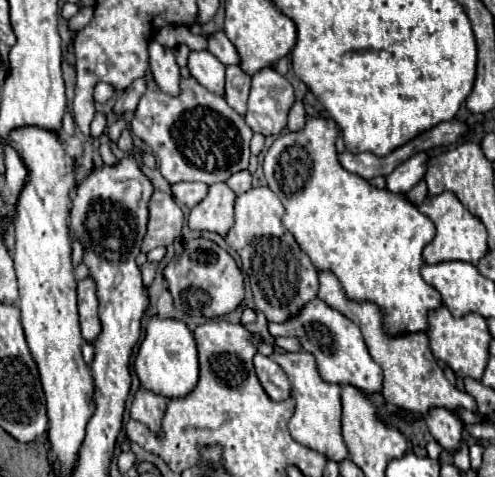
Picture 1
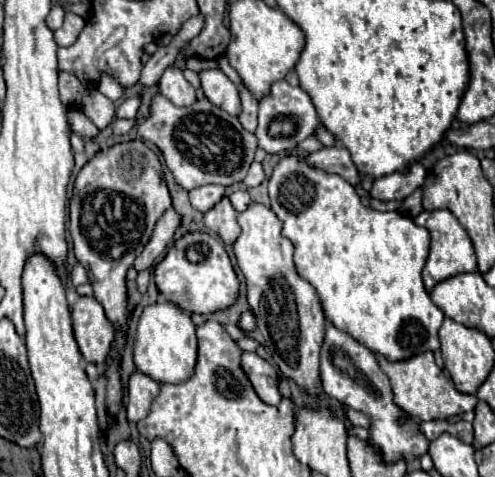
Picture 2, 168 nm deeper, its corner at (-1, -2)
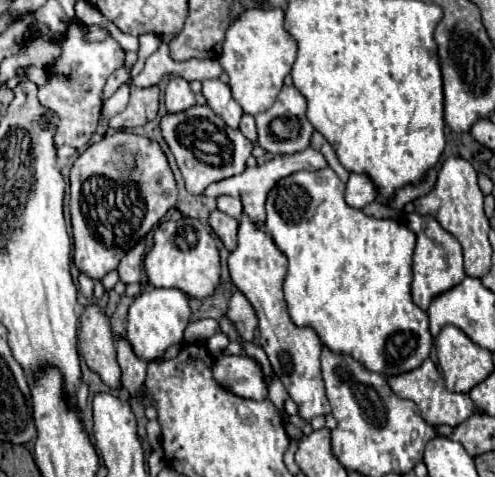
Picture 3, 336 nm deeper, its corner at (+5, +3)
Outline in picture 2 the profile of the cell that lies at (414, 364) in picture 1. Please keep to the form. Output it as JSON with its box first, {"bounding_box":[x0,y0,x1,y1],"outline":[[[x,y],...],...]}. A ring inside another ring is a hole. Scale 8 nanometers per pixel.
{"bounding_box":[377,351,477,421],"outline":[[[431,351],[409,357],[407,361],[387,361],[385,357],[377,355],[377,361],[381,369],[387,373],[391,379],[391,389],[393,389],[393,401],[411,417],[421,419],[421,421],[431,421],[431,419],[447,419],[455,413],[465,413],[473,411],[477,405],[475,395],[463,395],[461,391],[455,389],[453,381],[447,381],[445,373],[437,367],[435,357]]]}

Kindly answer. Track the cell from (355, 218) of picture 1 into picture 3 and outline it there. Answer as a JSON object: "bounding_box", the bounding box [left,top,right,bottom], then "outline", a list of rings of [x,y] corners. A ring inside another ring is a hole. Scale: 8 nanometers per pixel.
{"bounding_box":[265,172,433,378],"outline":[[[295,172],[283,180],[277,182],[277,186],[269,192],[267,196],[267,224],[265,230],[269,230],[273,242],[277,244],[277,248],[283,252],[283,256],[287,258],[289,266],[287,266],[287,276],[285,276],[285,302],[287,302],[287,310],[289,316],[293,320],[295,326],[299,328],[313,328],[321,340],[321,344],[325,348],[329,348],[335,354],[347,354],[351,358],[355,358],[357,362],[361,362],[367,370],[377,372],[385,378],[391,376],[399,376],[405,372],[411,372],[415,368],[421,366],[421,362],[425,358],[429,358],[431,354],[431,346],[433,346],[433,336],[429,332],[429,318],[427,312],[423,312],[421,308],[417,308],[411,300],[411,256],[413,256],[413,248],[415,248],[415,236],[413,232],[399,220],[377,220],[371,216],[365,216],[361,210],[347,206],[347,202],[343,200],[343,192],[345,186],[343,182],[337,178],[337,174],[309,174],[309,172]]]}

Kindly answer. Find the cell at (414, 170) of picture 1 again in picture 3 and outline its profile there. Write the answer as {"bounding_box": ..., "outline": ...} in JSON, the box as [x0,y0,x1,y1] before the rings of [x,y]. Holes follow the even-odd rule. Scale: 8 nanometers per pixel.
{"bounding_box":[345,174,377,208],"outline":[[[351,174],[349,182],[345,184],[345,202],[351,208],[363,208],[365,204],[377,198],[377,190],[369,176],[365,174]]]}

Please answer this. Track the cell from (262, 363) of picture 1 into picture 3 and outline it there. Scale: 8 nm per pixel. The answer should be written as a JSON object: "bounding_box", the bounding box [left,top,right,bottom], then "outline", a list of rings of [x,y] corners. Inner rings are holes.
{"bounding_box":[213,354,267,400],"outline":[[[221,354],[213,364],[213,378],[217,380],[217,384],[221,384],[221,388],[229,388],[229,392],[233,392],[235,396],[251,398],[251,400],[265,400],[267,398],[267,386],[263,384],[261,368],[249,356],[225,356],[225,354]]]}

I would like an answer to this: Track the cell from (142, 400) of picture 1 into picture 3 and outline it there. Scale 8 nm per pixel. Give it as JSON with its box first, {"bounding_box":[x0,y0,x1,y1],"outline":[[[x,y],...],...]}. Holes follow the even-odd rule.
{"bounding_box":[115,338,149,396],"outline":[[[117,338],[115,346],[117,346],[117,362],[123,372],[123,390],[127,390],[129,396],[137,396],[139,388],[145,382],[145,372],[149,362],[135,356],[127,338]]]}

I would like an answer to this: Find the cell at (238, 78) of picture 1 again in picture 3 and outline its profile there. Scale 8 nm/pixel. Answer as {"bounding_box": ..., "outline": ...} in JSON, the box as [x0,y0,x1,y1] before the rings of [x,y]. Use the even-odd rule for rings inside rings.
{"bounding_box":[239,114,257,144],"outline":[[[245,114],[245,116],[243,116],[243,120],[241,120],[239,130],[243,132],[243,136],[245,136],[247,140],[251,140],[253,144],[257,142],[257,128],[255,128],[255,120],[253,120],[253,116]]]}

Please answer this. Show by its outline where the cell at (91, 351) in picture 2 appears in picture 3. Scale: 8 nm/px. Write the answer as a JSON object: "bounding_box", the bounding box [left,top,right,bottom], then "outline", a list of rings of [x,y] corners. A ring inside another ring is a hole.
{"bounding_box":[79,304,121,388],"outline":[[[95,304],[87,306],[79,320],[79,354],[97,372],[105,386],[121,388],[121,368],[115,358],[113,332],[109,318]]]}

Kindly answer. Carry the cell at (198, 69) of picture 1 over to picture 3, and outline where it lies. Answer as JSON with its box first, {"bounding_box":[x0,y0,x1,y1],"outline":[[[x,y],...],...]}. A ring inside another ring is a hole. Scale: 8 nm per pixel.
{"bounding_box":[203,80,243,128],"outline":[[[205,80],[203,82],[203,96],[207,100],[207,106],[221,116],[221,120],[225,120],[225,124],[229,128],[239,128],[243,110],[241,106],[233,100],[231,90],[227,84],[223,84],[221,80]]]}

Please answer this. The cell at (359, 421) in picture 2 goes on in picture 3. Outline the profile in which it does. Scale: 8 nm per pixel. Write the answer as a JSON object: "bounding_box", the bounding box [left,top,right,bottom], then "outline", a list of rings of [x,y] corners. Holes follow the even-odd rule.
{"bounding_box":[229,216,331,422],"outline":[[[245,216],[239,224],[239,246],[229,256],[229,272],[233,284],[247,296],[253,304],[257,318],[259,318],[259,332],[261,332],[261,348],[269,356],[269,362],[283,382],[289,398],[297,404],[299,416],[311,422],[315,416],[325,416],[331,412],[329,400],[325,396],[323,376],[319,368],[319,354],[321,342],[311,328],[297,328],[289,320],[287,304],[283,298],[283,278],[287,272],[287,260],[281,250],[275,246],[269,234],[257,228]]]}

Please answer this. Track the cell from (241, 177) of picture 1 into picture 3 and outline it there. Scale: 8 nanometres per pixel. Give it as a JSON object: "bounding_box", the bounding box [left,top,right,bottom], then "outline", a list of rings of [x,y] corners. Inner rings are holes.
{"bounding_box":[217,196,241,220],"outline":[[[219,196],[217,198],[217,210],[233,216],[235,220],[241,218],[241,200],[231,198],[231,196]]]}

